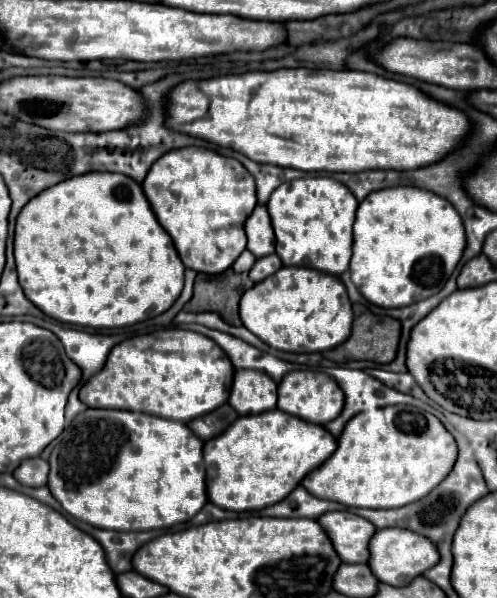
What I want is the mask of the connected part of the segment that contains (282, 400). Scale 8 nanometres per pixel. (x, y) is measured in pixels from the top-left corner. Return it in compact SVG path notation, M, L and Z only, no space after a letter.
M290 371L278 385L278 409L302 417L310 423L326 425L336 419L344 407L344 391L334 377L322 371Z

